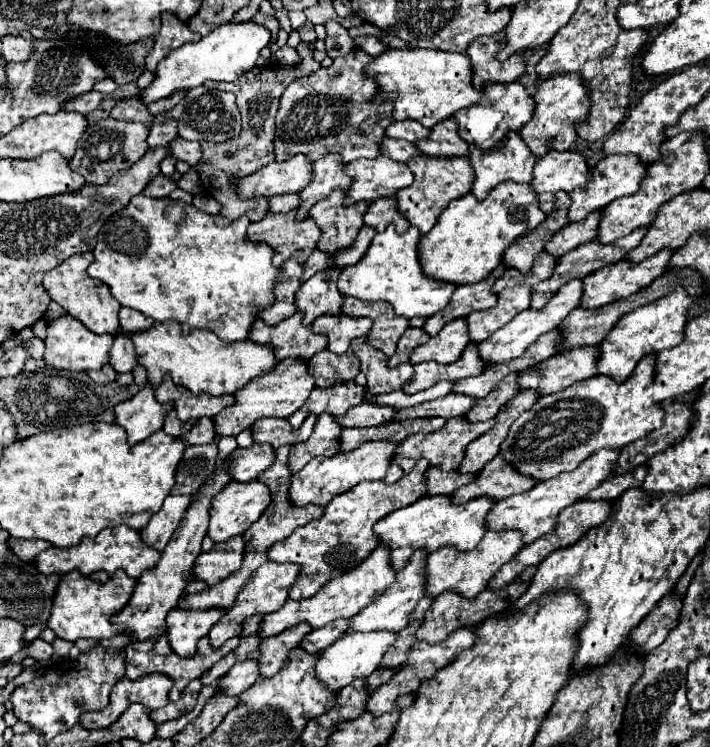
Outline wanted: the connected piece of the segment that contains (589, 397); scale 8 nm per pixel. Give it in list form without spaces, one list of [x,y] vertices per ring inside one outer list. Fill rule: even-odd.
[[[650,353],[636,365],[624,383],[616,383],[608,375],[596,375],[578,381],[564,391],[542,395],[532,409],[524,411],[512,423],[508,437],[500,447],[500,455],[516,465],[520,473],[546,481],[562,471],[574,471],[578,463],[598,449],[616,449],[646,437],[652,429],[658,429],[664,419],[662,405],[646,393],[654,375],[656,355]]]

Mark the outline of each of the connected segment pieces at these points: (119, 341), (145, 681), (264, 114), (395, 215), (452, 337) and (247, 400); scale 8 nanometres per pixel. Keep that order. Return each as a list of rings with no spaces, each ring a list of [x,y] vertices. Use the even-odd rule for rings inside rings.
[[[122,333],[122,337],[114,337],[114,345],[110,349],[110,363],[118,373],[130,373],[134,367],[138,367],[138,355],[132,345],[132,339]]]
[[[150,673],[150,675],[144,675],[136,681],[122,677],[116,683],[116,689],[112,689],[112,697],[110,697],[108,707],[104,707],[102,711],[96,711],[96,713],[86,713],[84,717],[80,717],[80,725],[84,725],[90,731],[104,729],[104,727],[116,723],[116,719],[132,703],[142,703],[150,711],[160,709],[170,703],[172,685],[174,685],[174,681],[170,677],[166,677],[164,673]]]
[[[270,65],[262,69],[254,69],[252,73],[244,73],[240,79],[232,83],[218,83],[218,81],[206,81],[204,85],[208,89],[222,89],[236,93],[236,103],[242,113],[242,131],[238,137],[224,141],[224,143],[202,143],[202,163],[196,167],[198,175],[206,187],[206,191],[222,205],[220,215],[226,219],[236,217],[250,217],[250,221],[260,221],[268,213],[268,198],[264,196],[253,197],[249,200],[240,199],[236,193],[236,185],[232,185],[232,179],[242,179],[270,161],[274,161],[274,117],[278,109],[278,101],[284,93],[284,89],[302,77],[302,65],[296,67],[282,67],[282,65]]]
[[[384,197],[380,201],[370,203],[370,207],[364,215],[364,223],[378,231],[384,231],[388,225],[394,225],[396,231],[400,231],[400,233],[410,227],[408,219],[404,219],[404,215],[398,211],[394,197]]]
[[[458,317],[456,321],[450,321],[448,325],[444,325],[444,329],[436,337],[430,337],[428,343],[418,345],[412,353],[410,363],[420,363],[420,361],[454,363],[462,355],[468,343],[470,343],[468,321],[466,317]]]
[[[290,357],[290,359],[282,359],[276,369],[272,373],[268,373],[268,377],[260,377],[260,381],[250,381],[244,389],[240,389],[240,393],[236,393],[236,403],[228,409],[222,409],[216,417],[216,433],[222,435],[238,435],[240,431],[244,431],[246,427],[252,427],[258,419],[264,417],[290,417],[294,411],[298,411],[310,391],[316,387],[314,377],[308,371],[308,361],[302,357]]]

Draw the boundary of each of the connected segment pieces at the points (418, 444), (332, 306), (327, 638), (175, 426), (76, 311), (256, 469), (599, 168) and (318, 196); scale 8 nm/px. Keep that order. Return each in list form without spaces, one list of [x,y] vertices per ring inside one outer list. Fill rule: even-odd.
[[[456,417],[456,419],[448,419],[446,425],[438,431],[432,431],[432,433],[416,433],[408,439],[404,439],[400,445],[398,445],[398,451],[392,459],[392,465],[390,465],[390,471],[386,473],[384,481],[388,483],[396,483],[398,479],[402,479],[404,475],[408,475],[408,471],[412,471],[414,463],[422,457],[426,457],[430,461],[430,465],[440,465],[444,471],[450,471],[450,469],[458,469],[462,459],[464,459],[464,453],[466,453],[466,447],[478,439],[482,433],[486,433],[496,421],[494,419],[488,419],[488,421],[480,421],[480,423],[472,423],[468,421],[466,417]]]
[[[328,269],[316,273],[314,277],[302,283],[300,293],[296,293],[296,305],[298,311],[304,313],[304,325],[310,325],[316,317],[324,313],[330,315],[340,313],[346,295],[342,297],[342,293],[336,291],[338,277],[340,277],[340,269]]]
[[[336,621],[332,625],[326,625],[324,629],[310,631],[300,645],[306,651],[318,653],[318,651],[324,651],[326,647],[330,647],[334,641],[338,641],[346,631],[348,631],[348,621]]]
[[[170,411],[168,417],[166,417],[166,421],[164,421],[164,431],[166,431],[168,435],[172,435],[172,437],[180,437],[180,435],[182,435],[184,431],[188,431],[188,429],[186,429],[186,425],[176,417],[176,413]]]
[[[80,253],[80,255],[68,257],[58,267],[54,267],[52,271],[48,271],[44,275],[44,287],[50,293],[50,297],[66,309],[68,315],[72,315],[74,319],[80,319],[90,331],[114,335],[116,329],[120,327],[120,323],[118,323],[120,303],[108,293],[108,285],[88,277],[86,269],[92,263],[92,259],[94,259],[92,253]]]
[[[254,443],[248,449],[236,449],[230,453],[230,473],[236,481],[254,481],[276,461],[274,447],[268,443]]]
[[[606,155],[604,159],[600,159],[596,163],[596,167],[590,171],[588,177],[588,185],[586,189],[574,189],[570,193],[572,197],[572,205],[570,205],[570,221],[582,221],[586,219],[592,211],[612,203],[618,197],[624,195],[632,195],[640,189],[640,183],[644,179],[648,171],[648,163],[644,163],[640,157],[632,157],[632,155]]]
[[[326,153],[314,163],[314,179],[308,189],[300,193],[302,203],[298,207],[298,217],[306,217],[308,211],[322,199],[326,199],[334,189],[350,189],[352,177],[346,175],[346,163],[340,153]]]

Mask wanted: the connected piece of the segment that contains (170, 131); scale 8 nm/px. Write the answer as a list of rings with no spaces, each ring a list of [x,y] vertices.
[[[166,119],[164,123],[154,123],[150,127],[150,135],[148,135],[148,145],[150,147],[158,147],[158,145],[166,145],[172,139],[178,137],[178,121],[176,119]]]

